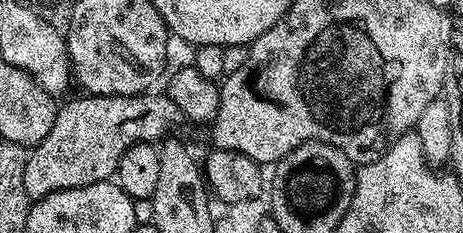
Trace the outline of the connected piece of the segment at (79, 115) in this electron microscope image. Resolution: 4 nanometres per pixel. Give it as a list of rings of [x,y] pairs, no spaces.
[[[83,94],[83,99],[67,98],[66,104],[59,106],[54,113],[52,129],[48,129],[48,137],[44,141],[29,148],[24,165],[24,189],[31,200],[43,199],[54,191],[76,189],[84,185],[92,185],[109,180],[120,165],[120,157],[132,145],[137,143],[157,144],[178,122],[183,122],[182,110],[172,101],[169,94],[154,95],[92,95]]]

